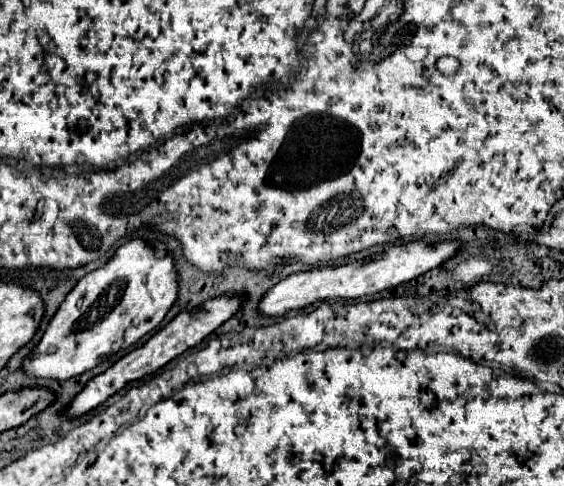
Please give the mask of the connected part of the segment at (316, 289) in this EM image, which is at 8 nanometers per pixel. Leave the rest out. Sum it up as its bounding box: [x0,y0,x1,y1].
[257,242,457,318]

